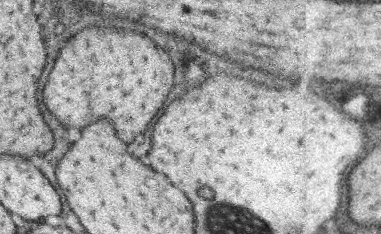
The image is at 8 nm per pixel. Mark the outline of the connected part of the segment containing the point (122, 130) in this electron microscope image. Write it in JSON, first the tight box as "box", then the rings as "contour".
{"box":[42,28,174,142],"contour":[[[84,28],[60,50],[42,102],[68,128],[82,130],[106,116],[114,122],[116,134],[132,142],[166,104],[172,86],[174,64],[150,38],[120,28]]]}

